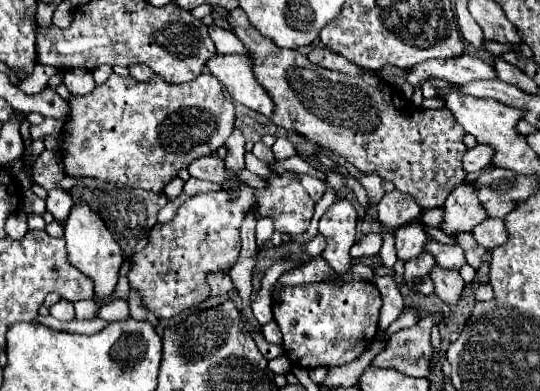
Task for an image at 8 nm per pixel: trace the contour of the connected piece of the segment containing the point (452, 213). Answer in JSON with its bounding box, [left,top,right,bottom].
[443,180,487,234]

